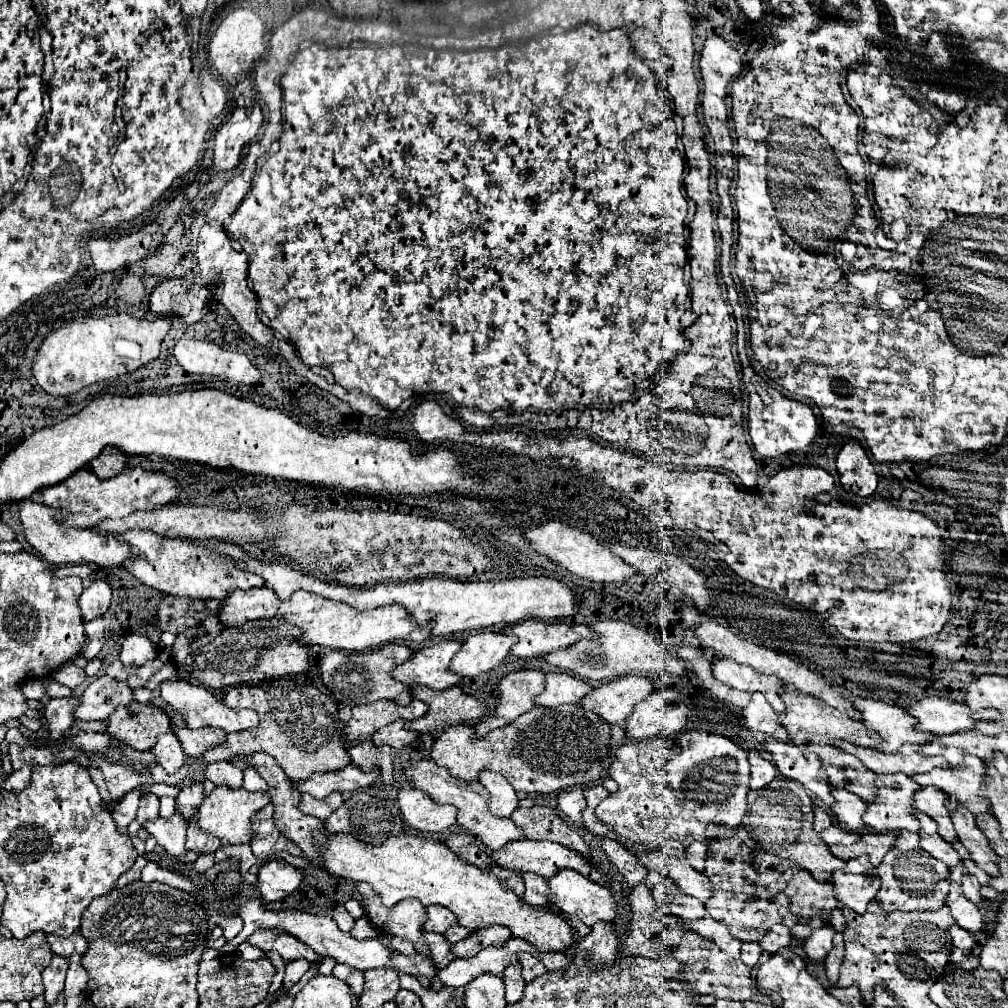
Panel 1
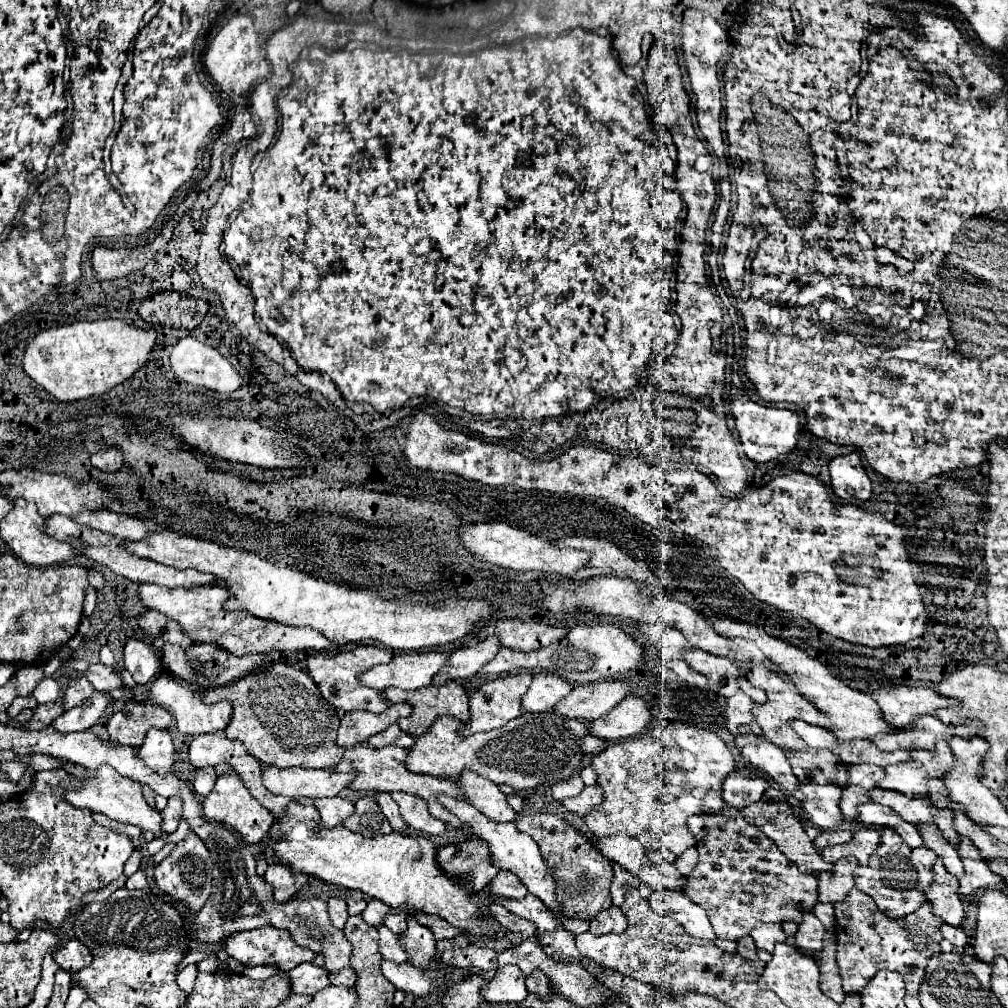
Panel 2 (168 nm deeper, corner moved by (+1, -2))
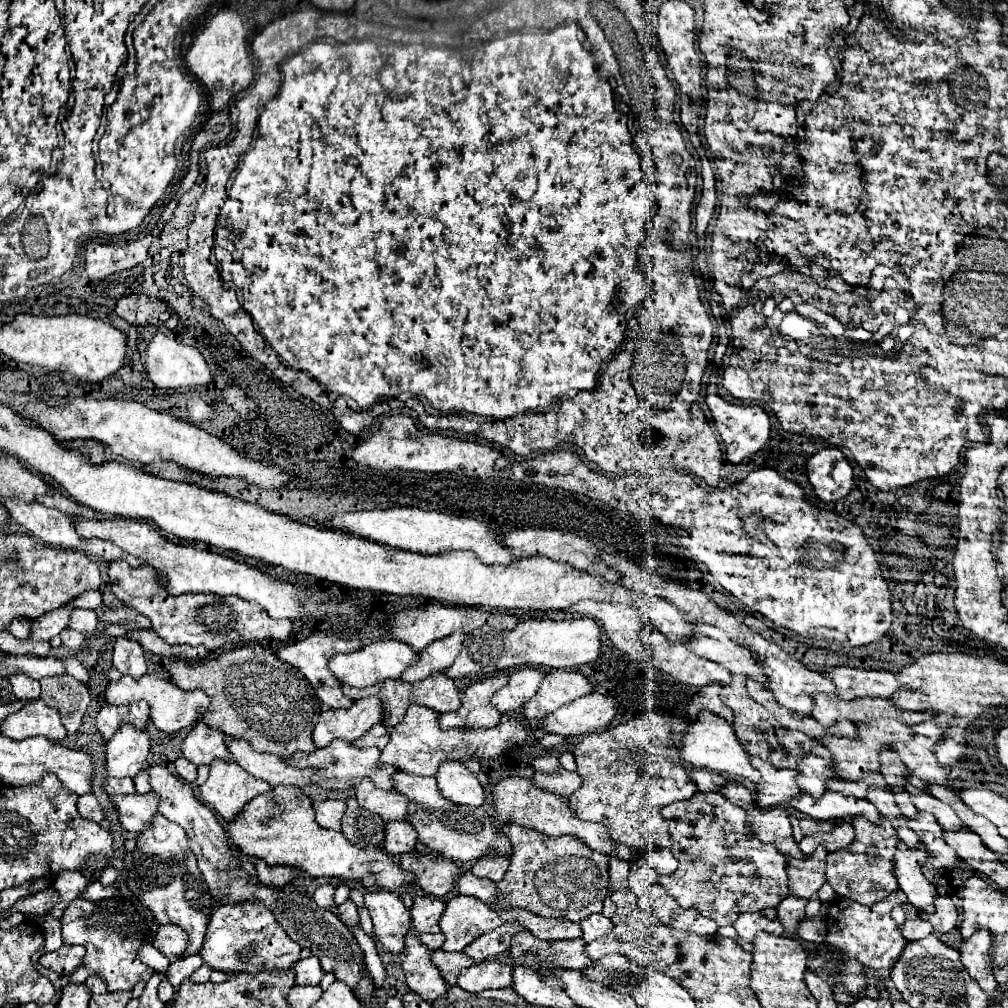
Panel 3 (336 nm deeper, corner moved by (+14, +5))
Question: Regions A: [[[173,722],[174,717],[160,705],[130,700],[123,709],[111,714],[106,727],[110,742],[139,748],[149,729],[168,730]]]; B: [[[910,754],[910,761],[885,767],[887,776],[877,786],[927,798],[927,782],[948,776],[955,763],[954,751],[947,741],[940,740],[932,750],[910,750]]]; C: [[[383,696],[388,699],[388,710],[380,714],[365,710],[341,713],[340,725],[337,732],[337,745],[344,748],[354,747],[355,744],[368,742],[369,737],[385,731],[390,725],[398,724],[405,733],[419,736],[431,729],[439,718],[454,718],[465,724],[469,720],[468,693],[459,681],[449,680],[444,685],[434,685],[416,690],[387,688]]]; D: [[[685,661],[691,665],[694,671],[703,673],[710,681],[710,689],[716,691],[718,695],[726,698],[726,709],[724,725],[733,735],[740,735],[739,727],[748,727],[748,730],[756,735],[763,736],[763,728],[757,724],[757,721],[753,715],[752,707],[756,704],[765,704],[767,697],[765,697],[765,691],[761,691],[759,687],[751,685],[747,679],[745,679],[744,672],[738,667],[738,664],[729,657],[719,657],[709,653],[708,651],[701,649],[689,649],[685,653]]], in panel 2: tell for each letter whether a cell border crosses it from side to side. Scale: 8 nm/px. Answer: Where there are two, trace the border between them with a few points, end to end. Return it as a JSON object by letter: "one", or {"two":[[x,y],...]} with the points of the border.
{"A":"one","B":"one","C":{"two":[[390,704],[403,701],[412,708],[411,714],[403,717],[398,723]]},"D":{"two":[[726,698],[733,695],[739,689],[745,692],[755,704]]}}

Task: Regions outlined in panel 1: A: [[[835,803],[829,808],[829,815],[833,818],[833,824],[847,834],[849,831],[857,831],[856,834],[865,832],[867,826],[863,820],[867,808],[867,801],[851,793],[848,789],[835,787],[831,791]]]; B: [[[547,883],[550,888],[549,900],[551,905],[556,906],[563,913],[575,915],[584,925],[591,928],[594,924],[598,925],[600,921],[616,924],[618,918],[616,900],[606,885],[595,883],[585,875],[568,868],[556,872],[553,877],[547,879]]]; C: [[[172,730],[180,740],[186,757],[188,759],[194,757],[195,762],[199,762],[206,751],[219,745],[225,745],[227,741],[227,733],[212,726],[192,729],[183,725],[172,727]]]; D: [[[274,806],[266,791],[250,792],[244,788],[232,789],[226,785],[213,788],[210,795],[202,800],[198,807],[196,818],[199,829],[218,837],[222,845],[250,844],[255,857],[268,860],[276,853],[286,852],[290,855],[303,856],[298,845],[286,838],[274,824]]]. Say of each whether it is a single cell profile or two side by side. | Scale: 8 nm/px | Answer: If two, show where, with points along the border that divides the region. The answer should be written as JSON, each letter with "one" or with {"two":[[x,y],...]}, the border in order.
{"A":"one","B":"one","C":"one","D":{"two":[[270,804],[263,806],[251,819],[252,839],[250,843]]}}

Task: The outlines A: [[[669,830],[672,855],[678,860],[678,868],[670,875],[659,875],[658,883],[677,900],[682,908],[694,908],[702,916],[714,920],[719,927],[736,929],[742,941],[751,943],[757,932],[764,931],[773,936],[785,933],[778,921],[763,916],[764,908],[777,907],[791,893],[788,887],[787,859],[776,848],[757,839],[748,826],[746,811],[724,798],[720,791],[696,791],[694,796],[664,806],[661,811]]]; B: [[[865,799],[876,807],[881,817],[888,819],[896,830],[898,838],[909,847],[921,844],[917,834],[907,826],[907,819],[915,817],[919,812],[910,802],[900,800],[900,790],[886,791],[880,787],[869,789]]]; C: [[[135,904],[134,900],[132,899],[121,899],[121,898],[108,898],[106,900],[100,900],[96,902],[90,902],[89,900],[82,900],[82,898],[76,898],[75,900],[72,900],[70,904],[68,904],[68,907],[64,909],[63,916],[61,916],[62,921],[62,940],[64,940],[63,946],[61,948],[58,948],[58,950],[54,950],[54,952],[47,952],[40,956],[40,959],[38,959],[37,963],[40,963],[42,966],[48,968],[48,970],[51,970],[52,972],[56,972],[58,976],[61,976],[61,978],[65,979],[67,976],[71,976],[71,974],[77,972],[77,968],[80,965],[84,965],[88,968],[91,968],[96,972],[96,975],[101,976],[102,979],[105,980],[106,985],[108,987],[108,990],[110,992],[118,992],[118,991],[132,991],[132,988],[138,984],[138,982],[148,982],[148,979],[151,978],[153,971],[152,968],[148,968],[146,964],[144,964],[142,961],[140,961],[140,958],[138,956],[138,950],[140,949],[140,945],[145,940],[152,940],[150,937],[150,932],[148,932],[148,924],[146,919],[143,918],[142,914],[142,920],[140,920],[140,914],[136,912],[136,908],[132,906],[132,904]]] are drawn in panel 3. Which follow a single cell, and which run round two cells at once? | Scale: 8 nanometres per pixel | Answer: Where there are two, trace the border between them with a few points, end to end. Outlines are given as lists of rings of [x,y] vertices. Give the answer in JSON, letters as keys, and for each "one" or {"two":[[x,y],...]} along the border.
{"A":{"two":[[760,912],[741,912],[734,922],[730,924]]},"B":{"two":[[891,792],[895,805],[906,819]]},"C":{"two":[[64,944],[79,944],[84,949],[83,964]]}}

